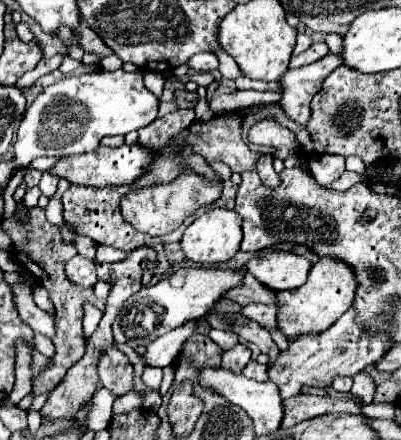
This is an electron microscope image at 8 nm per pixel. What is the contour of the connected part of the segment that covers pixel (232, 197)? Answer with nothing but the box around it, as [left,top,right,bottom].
[211,180,236,210]

